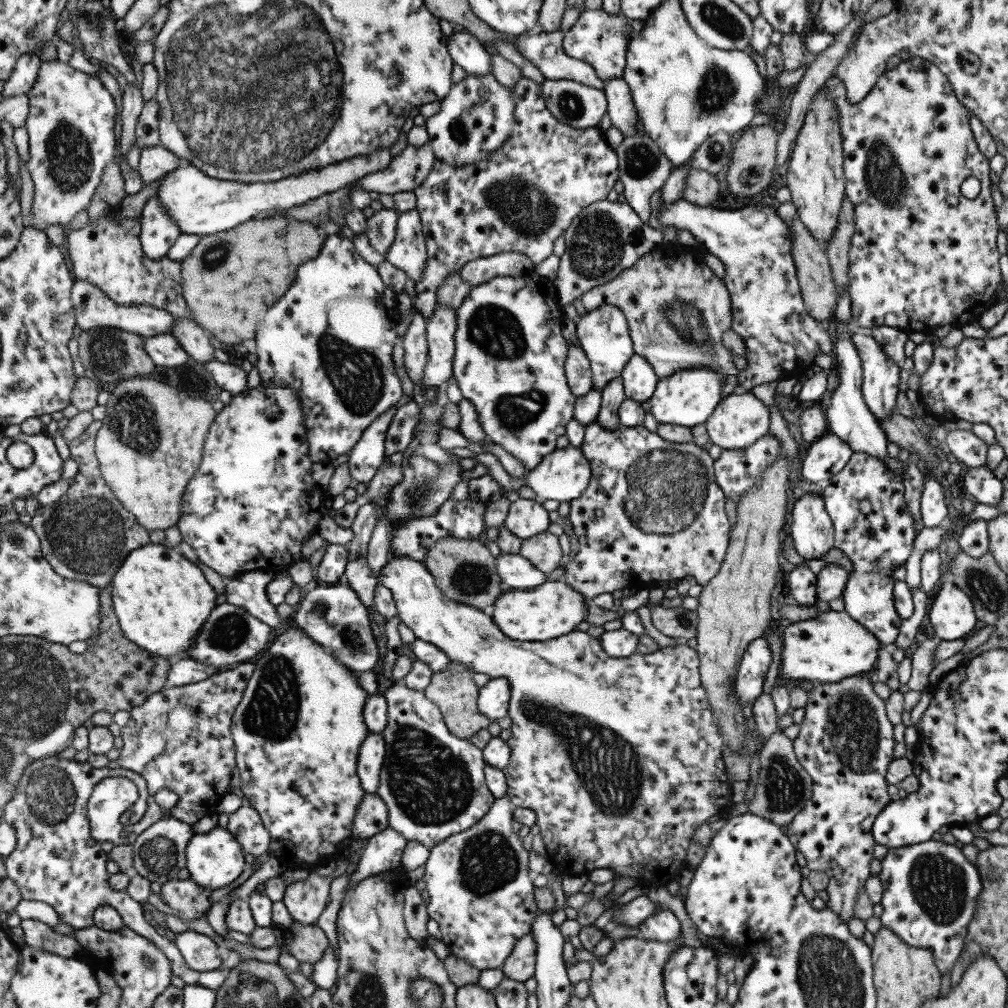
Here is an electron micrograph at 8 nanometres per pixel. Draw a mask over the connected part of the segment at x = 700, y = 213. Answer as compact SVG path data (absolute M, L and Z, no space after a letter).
M681 198L669 205L658 203L654 216L658 226L671 225L679 231L687 230L699 245L705 247L708 254L715 256L724 266L721 279L732 304L730 328L739 335L745 346L746 367L736 374L740 391L749 392L757 384L788 376L795 370L795 366L807 368L813 364L817 354L832 356L833 339L829 323L815 321L803 307L794 260L790 257L789 227L775 214L775 209L749 203L744 208L730 211L696 206Z

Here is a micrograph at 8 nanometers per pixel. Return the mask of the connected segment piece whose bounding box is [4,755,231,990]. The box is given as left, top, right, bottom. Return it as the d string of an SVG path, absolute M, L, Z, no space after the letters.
M51 755L50 757L32 762L24 770L23 776L20 778L21 782L17 784L17 792L13 796L13 800L5 805L4 808L4 821L15 828L18 838L16 850L4 859L8 867L8 875L12 879L16 879L17 886L20 887L25 900L38 900L50 904L59 913L62 922L71 925L74 929L85 930L91 928L91 926L95 926L94 914L96 910L100 906L113 906L113 908L116 908L122 914L124 924L129 926L131 931L149 938L150 941L157 943L157 946L160 946L165 951L165 954L172 960L175 976L181 978L185 984L201 985L219 990L228 979L231 970L217 969L209 972L193 970L187 964L173 936L168 932L164 936L163 934L159 934L159 930L151 926L149 921L145 920L145 912L143 912L141 903L132 896L129 896L126 890L118 891L111 886L111 874L108 871L108 862L111 858L109 852L102 846L103 842L93 838L92 823L88 815L88 804L95 788L103 779L109 777L128 778L138 787L140 800L127 810L121 819L121 822L126 825L137 824L145 816L150 798L148 783L141 774L121 766L116 769L112 769L109 766L97 768L89 761L81 762L74 759L60 759L58 755Z

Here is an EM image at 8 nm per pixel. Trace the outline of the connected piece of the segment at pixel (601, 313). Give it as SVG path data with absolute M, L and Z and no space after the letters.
M603 304L579 317L575 323L575 334L578 344L590 362L592 388L600 392L607 382L620 376L625 363L634 355L625 318L617 306Z

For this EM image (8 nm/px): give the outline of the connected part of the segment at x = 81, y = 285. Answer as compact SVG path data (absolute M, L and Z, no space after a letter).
M78 279L73 287L73 310L79 328L90 331L99 327L117 327L129 332L134 332L144 337L152 337L157 334L169 334L174 330L175 316L168 311L157 309L149 305L119 305L98 286Z

